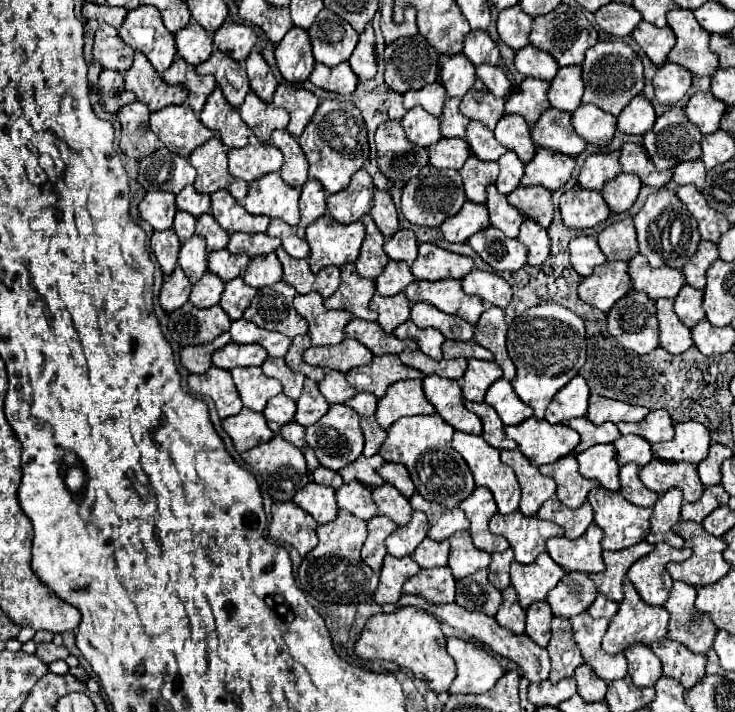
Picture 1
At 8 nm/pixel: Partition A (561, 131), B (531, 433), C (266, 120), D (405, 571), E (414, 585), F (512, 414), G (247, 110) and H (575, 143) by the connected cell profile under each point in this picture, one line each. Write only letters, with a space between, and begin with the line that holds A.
A H
B
C G
D
E
F

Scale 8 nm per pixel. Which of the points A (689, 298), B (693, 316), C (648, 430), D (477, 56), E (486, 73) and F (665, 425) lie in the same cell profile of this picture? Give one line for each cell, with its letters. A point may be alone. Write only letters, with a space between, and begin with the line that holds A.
A B
C F
D
E

